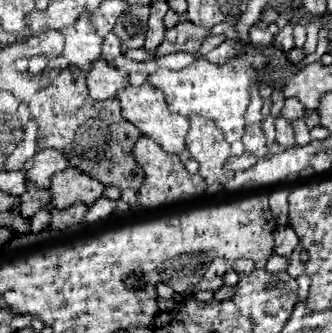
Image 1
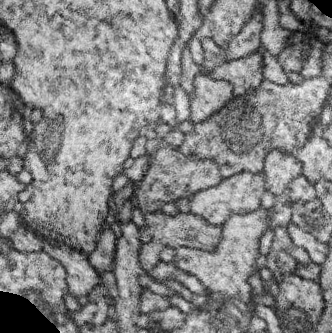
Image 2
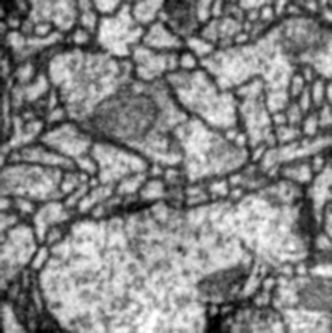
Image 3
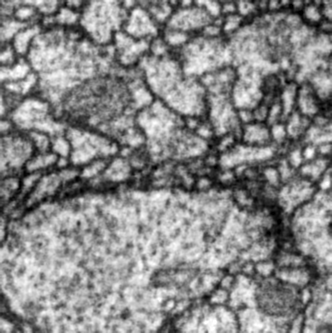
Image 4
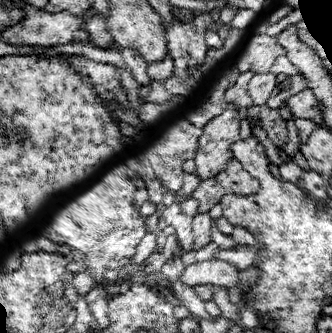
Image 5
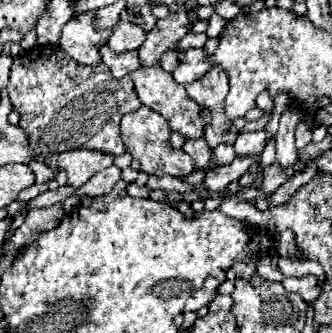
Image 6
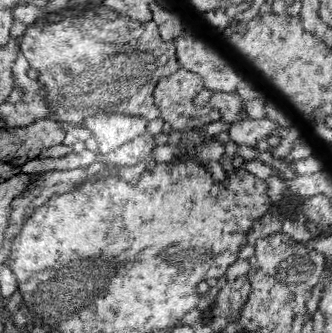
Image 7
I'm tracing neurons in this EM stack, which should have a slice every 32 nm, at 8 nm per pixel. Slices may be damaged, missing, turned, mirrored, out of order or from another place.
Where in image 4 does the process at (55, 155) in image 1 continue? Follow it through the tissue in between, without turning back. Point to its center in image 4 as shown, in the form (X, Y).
(33, 115)

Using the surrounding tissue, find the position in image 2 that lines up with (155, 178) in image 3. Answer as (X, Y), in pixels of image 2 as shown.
(179, 124)

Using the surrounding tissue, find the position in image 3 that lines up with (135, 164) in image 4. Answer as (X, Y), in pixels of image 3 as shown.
(170, 182)

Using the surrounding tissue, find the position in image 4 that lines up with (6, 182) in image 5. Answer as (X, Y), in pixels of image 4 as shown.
(97, 322)

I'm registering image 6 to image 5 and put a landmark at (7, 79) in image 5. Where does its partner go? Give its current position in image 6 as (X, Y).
(18, 302)

